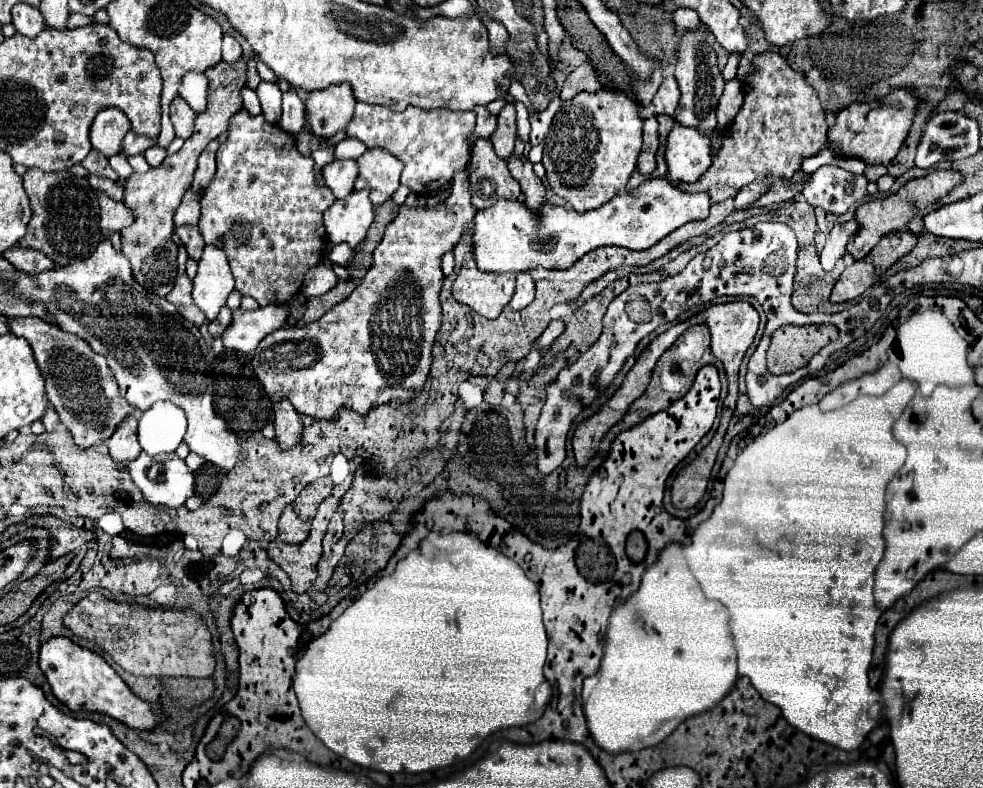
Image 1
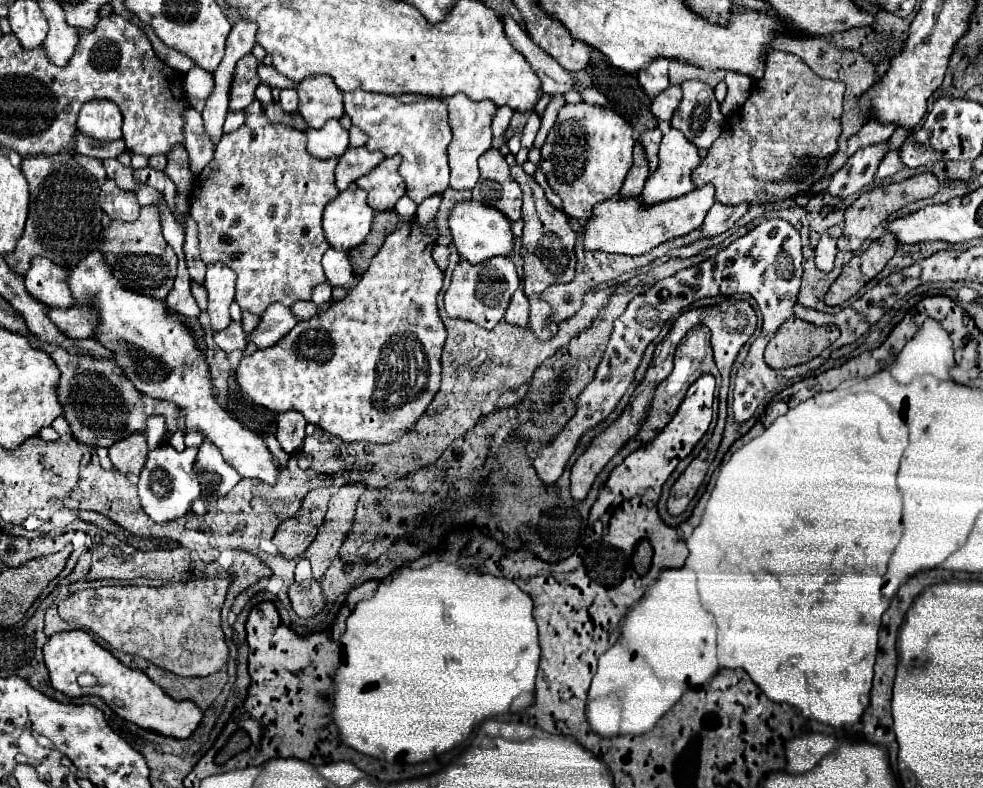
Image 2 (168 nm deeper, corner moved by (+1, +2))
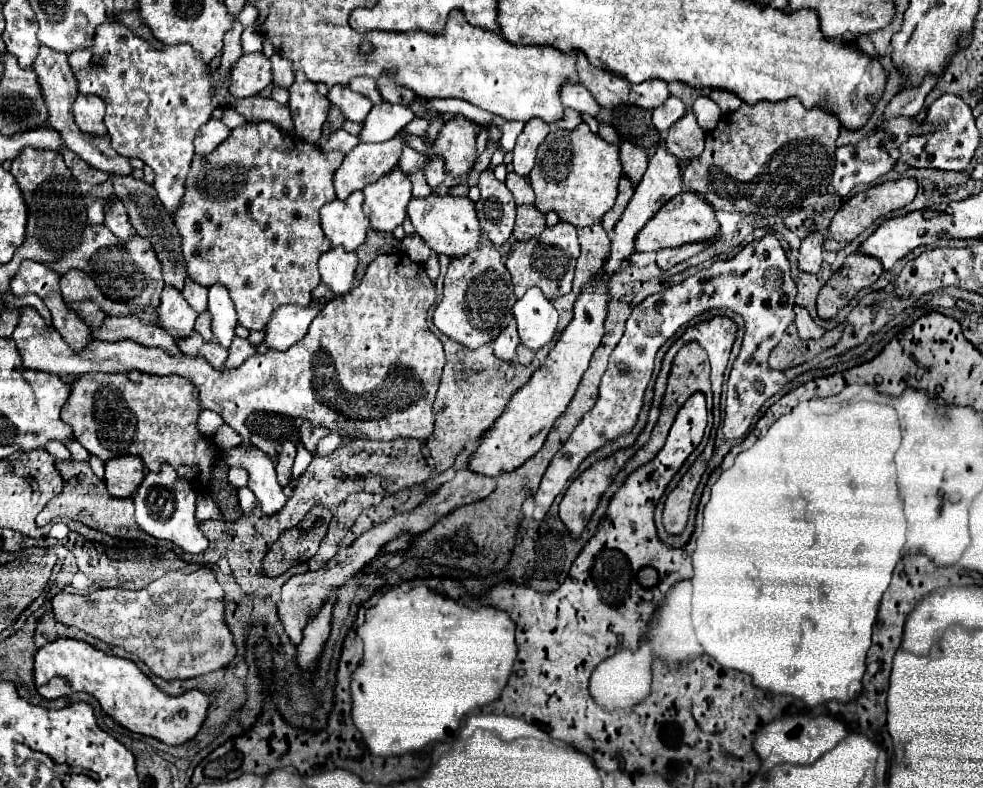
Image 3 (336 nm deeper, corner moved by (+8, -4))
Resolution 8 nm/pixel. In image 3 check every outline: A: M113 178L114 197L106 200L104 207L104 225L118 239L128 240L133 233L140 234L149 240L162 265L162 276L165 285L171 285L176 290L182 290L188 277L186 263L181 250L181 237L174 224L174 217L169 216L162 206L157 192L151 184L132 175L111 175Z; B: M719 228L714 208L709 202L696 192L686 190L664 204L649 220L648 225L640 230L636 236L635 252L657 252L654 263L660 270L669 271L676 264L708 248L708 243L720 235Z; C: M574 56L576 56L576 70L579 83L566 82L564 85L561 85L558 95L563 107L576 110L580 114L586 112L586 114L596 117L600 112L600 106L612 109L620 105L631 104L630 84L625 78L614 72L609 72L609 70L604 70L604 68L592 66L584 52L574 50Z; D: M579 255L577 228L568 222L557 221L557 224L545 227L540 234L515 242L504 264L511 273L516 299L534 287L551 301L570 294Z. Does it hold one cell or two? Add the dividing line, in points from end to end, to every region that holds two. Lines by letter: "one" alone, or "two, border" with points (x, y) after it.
A: two, border (113, 197), (117, 198), (124, 205), (128, 220), (136, 232)
B: two, border (708, 242), (705, 240), (693, 241), (676, 247), (663, 248), (657, 252)
C: two, border (579, 83), (586, 87), (591, 96), (600, 105)
D: one

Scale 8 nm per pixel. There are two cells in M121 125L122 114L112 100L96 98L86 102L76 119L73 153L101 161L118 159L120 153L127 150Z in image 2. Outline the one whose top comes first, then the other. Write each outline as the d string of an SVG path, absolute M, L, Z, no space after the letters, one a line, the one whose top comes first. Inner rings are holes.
M92 99L82 105L76 119L78 131L95 140L115 141L122 139L123 119L112 100Z
M78 129L73 132L72 142L73 153L98 158L101 161L111 158L118 159L120 153L127 150L124 139L115 141L95 140L91 136L86 136L83 132L78 131Z

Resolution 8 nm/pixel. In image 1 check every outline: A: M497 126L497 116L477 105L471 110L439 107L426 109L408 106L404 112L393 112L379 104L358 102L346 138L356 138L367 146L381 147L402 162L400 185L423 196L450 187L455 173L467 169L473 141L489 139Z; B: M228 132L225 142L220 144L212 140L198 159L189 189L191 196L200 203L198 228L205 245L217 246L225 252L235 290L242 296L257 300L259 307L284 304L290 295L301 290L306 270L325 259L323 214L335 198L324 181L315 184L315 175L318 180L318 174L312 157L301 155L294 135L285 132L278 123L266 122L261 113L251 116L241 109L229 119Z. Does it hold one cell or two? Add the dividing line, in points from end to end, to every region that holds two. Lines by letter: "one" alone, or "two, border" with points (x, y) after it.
A: two, border (474, 109), (474, 125), (473, 140)
B: two, border (220, 144), (215, 153), (214, 177), (199, 202)

